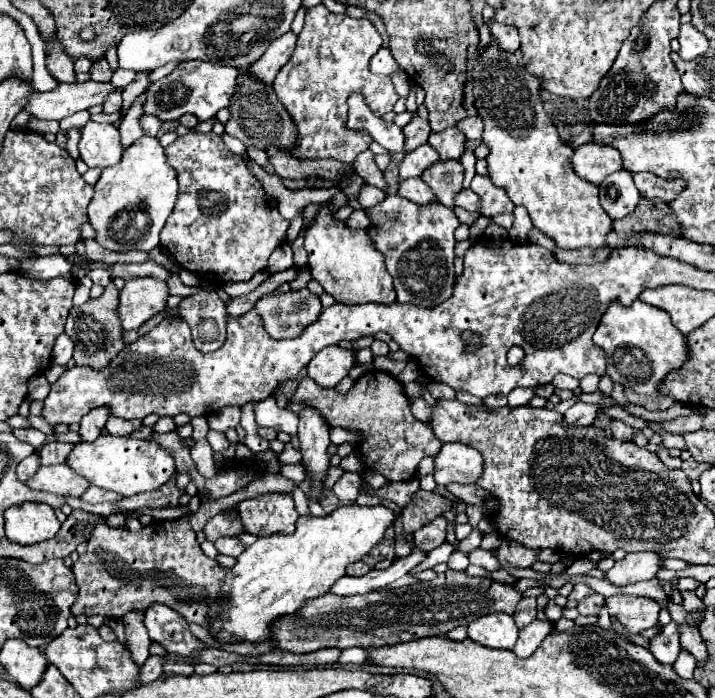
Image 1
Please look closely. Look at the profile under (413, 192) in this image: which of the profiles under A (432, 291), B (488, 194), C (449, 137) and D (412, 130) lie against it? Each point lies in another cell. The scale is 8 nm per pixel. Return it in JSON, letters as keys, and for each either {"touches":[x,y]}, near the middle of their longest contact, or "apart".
{"A":{"touches":[413,201]},"B":"apart","C":"apart","D":"apart"}

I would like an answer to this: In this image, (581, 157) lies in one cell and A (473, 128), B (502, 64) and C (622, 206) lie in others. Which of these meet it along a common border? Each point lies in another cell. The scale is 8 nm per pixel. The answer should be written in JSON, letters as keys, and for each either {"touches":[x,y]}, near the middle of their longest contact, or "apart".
{"A":"apart","B":{"touches":[576,172]},"C":{"touches":[609,175]}}

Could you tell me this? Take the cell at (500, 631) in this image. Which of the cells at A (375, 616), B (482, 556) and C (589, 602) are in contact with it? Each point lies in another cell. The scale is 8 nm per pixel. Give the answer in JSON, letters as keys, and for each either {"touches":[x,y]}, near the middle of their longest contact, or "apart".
{"A":{"touches":[488,614]},"B":"apart","C":"apart"}

